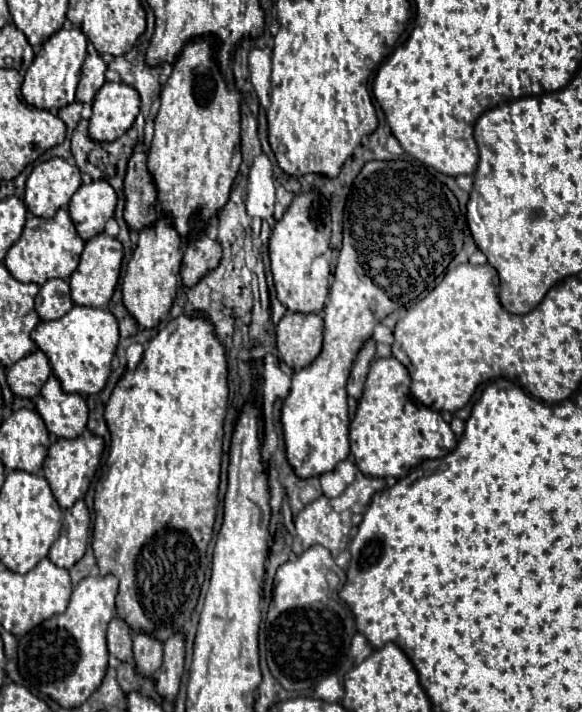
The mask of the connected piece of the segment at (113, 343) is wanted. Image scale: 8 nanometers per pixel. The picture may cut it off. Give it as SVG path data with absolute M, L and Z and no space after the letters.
M75 305L65 317L55 321L41 321L33 331L31 339L47 355L53 375L63 385L65 393L79 393L83 397L99 393L111 371L111 361L119 341L117 321L109 311L79 307Z

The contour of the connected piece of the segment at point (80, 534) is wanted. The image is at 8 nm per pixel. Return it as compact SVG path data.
M77 501L65 511L59 539L49 549L49 559L57 567L71 569L85 553L89 541L89 511L83 501Z

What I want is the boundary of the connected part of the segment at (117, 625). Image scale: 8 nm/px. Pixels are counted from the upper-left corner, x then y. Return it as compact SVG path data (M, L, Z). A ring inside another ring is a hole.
M117 617L109 623L107 629L107 649L113 657L117 657L121 663L123 661L133 661L133 651L131 651L131 631L127 623L119 621Z

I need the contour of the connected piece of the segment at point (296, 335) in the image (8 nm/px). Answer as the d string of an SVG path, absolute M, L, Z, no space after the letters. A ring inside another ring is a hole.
M287 313L277 329L277 349L281 359L293 369L309 367L323 347L323 319L313 313Z

